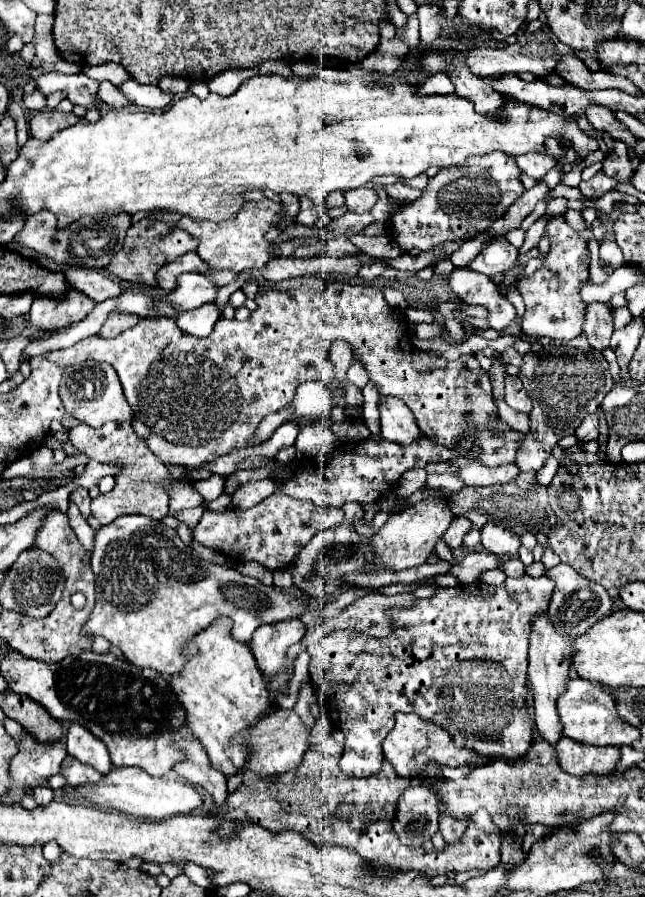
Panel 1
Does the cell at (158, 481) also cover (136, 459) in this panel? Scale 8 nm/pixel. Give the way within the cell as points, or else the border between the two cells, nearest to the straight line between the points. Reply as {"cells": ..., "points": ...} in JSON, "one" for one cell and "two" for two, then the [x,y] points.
{"cells":"one","points":[[151,465]]}

